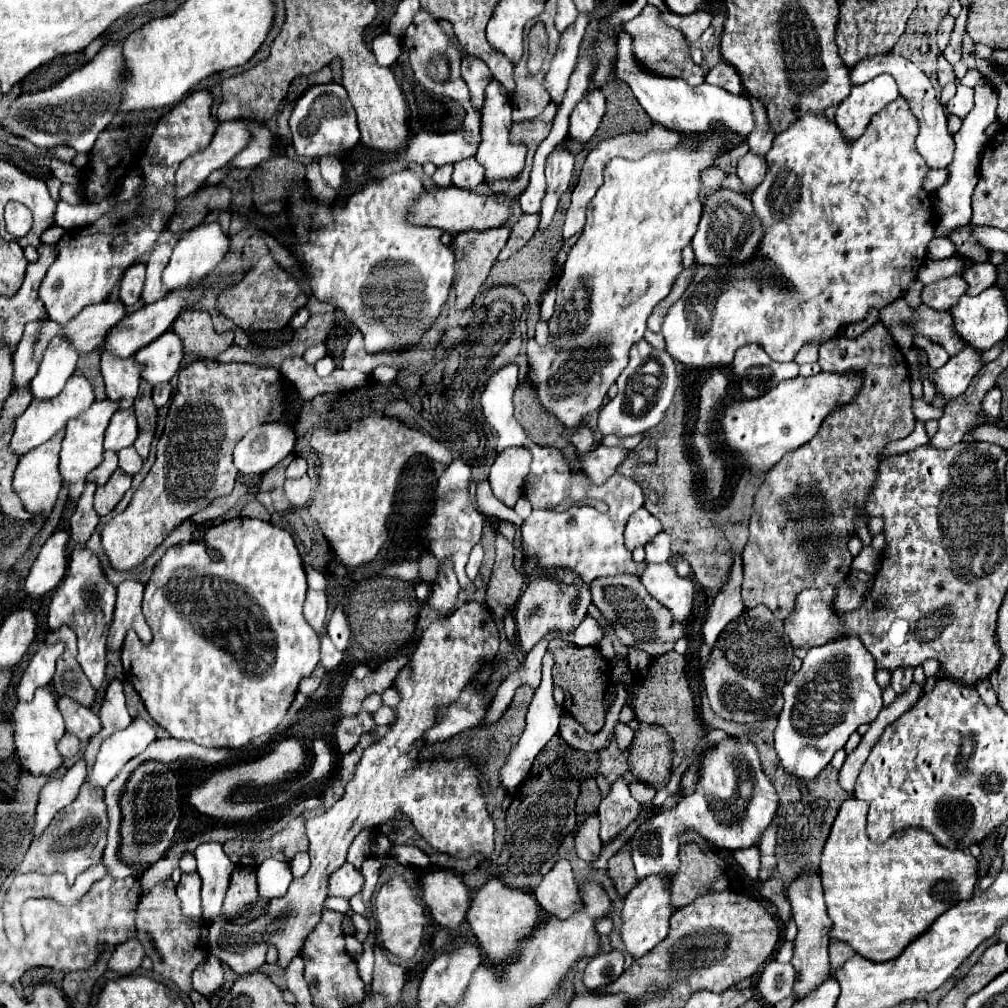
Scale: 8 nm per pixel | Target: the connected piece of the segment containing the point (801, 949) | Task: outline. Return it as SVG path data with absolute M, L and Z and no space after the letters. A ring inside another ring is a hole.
M805 872L805 876L797 878L787 892L787 898L791 902L793 910L793 920L797 924L797 936L795 936L795 948L793 948L793 958L791 966L797 972L797 980L793 986L793 996L795 1000L809 996L813 990L819 988L821 982L825 982L831 974L829 958L827 958L827 948L829 948L829 930L831 930L831 920L827 916L827 906L823 900L823 890L817 874Z

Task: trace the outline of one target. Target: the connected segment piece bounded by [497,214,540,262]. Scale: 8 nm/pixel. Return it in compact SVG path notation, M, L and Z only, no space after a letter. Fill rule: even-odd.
M521 214L521 218L519 218L519 220L513 224L513 228L511 228L511 236L509 236L507 246L505 246L505 248L501 250L501 254L497 256L497 262L507 260L507 258L513 256L517 250L521 250L537 231L539 221L539 214Z

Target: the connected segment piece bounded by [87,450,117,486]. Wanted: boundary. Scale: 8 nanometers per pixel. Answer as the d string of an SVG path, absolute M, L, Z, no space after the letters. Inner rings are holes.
M107 450L103 464L97 466L97 468L87 476L87 482L95 482L95 484L101 486L101 484L105 484L105 482L111 478L111 474L115 472L115 468L117 468L117 454L111 452L111 450Z

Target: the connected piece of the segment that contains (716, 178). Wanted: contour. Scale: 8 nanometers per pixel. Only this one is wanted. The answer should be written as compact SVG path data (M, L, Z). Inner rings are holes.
M705 168L701 172L701 180L703 180L703 186L709 188L709 190L717 190L719 184L725 180L725 172L719 170L719 168Z

